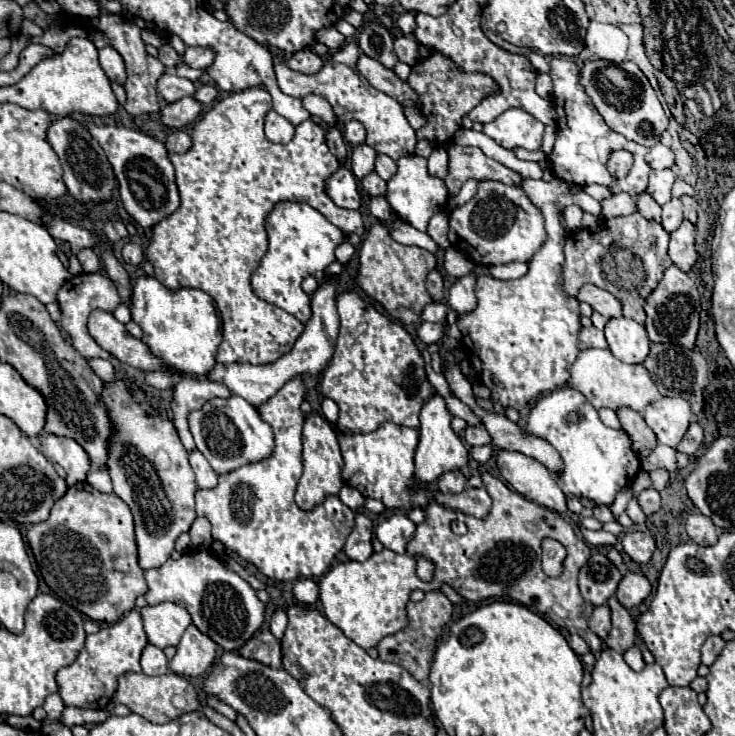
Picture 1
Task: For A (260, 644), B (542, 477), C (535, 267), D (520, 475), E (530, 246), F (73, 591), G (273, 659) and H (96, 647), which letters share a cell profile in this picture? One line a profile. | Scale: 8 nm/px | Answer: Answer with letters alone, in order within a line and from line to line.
A G
B D
C
E
F
H

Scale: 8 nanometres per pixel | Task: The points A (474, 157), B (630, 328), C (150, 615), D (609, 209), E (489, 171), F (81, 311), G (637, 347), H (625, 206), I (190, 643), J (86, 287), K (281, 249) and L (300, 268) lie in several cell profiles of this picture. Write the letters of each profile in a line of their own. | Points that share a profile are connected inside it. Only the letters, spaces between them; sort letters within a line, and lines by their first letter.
A E
B G
C
D H
F J
I
K L

